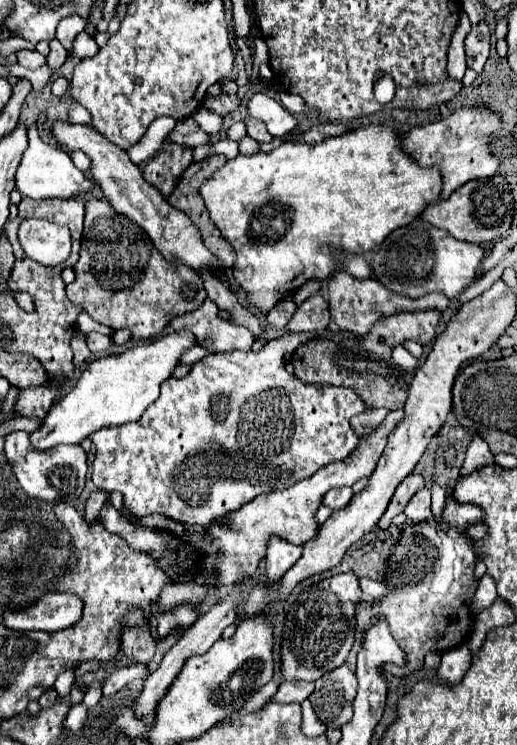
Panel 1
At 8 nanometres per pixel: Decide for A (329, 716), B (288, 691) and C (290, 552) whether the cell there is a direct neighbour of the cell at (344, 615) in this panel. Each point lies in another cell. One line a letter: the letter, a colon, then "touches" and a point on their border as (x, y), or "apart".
A: touches (329, 670)
B: touches (298, 680)
C: apart

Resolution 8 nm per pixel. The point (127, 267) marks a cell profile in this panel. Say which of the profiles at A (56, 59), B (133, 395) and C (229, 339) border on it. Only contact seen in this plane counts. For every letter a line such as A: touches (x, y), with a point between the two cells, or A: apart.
A: apart
B: touches (153, 337)
C: touches (186, 312)

